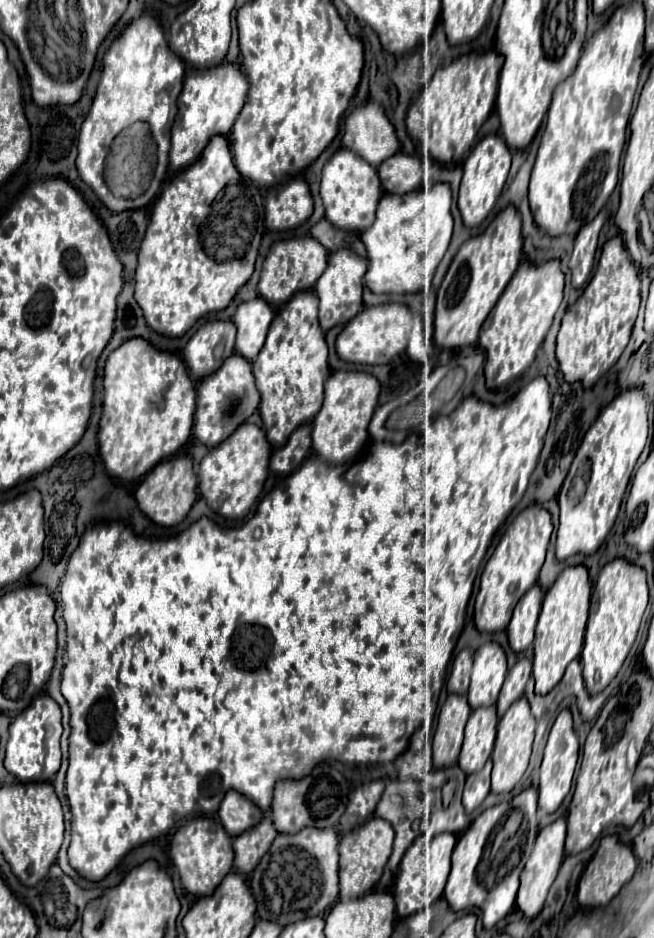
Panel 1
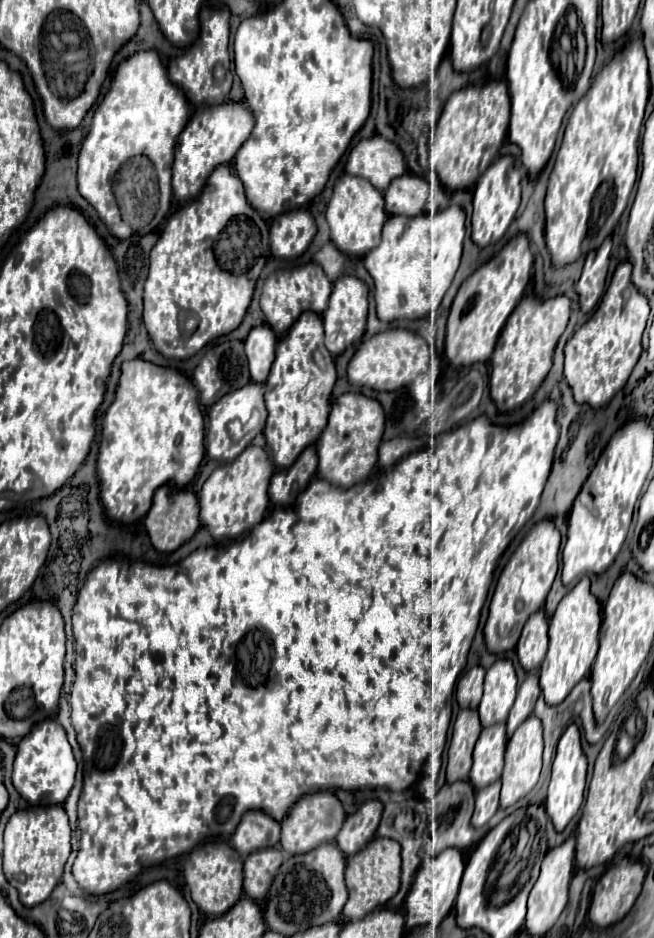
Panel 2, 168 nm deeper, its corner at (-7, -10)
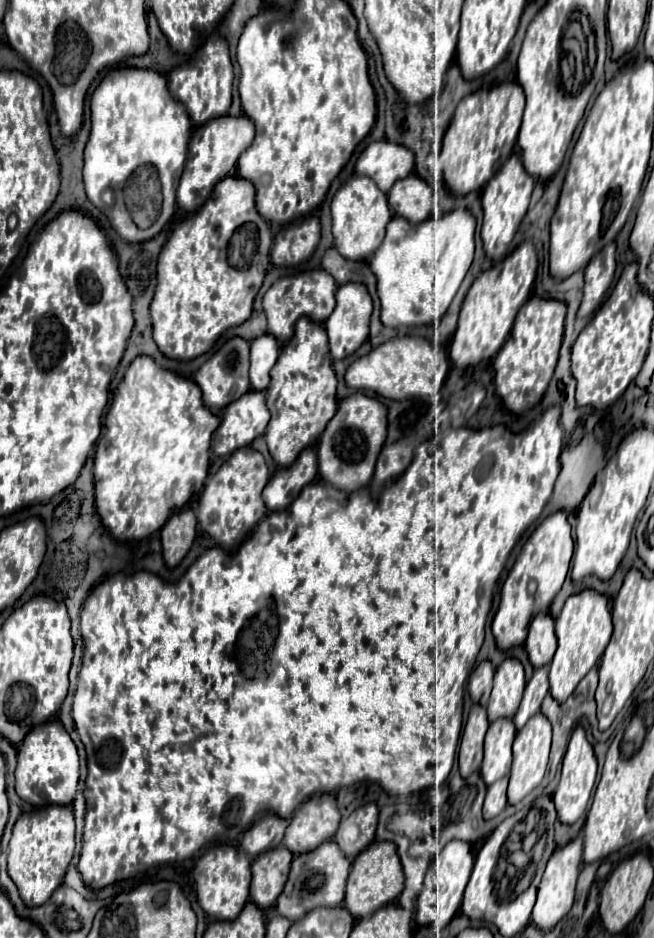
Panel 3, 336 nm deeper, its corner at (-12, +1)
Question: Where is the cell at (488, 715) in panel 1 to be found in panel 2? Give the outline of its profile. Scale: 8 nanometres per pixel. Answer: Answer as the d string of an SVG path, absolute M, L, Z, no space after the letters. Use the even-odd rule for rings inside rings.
M494 724L484 728L476 748L474 748L474 764L470 770L470 782L476 790L496 782L502 774L504 766L504 748L506 748L506 726Z

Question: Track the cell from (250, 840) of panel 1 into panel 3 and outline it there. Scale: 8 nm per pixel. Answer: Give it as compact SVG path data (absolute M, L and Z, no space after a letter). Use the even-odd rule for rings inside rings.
M279 847L267 853L261 853L253 861L253 881L251 881L251 901L259 909L271 909L283 891L287 873L291 867L293 855L289 849Z

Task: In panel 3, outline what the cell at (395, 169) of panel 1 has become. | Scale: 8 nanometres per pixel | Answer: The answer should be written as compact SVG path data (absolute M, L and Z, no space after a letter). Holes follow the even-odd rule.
M409 175L391 187L387 201L395 215L417 225L431 213L431 187L421 177Z

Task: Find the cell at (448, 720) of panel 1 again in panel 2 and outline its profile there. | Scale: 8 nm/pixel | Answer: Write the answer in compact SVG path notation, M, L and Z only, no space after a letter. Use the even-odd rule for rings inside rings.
M460 710L456 722L452 726L452 740L448 748L448 764L446 764L446 782L468 780L468 772L472 766L472 750L480 736L480 720L476 710Z

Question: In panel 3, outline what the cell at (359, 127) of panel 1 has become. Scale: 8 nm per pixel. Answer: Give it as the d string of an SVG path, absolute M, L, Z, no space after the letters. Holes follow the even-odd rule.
M387 139L367 145L355 165L355 173L371 177L379 189L383 189L383 193L387 193L395 181L409 177L413 169L415 155L407 147L395 145Z

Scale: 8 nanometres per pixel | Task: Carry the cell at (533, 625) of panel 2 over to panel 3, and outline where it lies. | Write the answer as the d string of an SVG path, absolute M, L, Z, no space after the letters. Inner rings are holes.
M547 613L535 615L535 619L529 625L529 637L525 641L525 649L535 669L549 665L555 655L557 637L555 637L553 627L555 627L555 621Z

